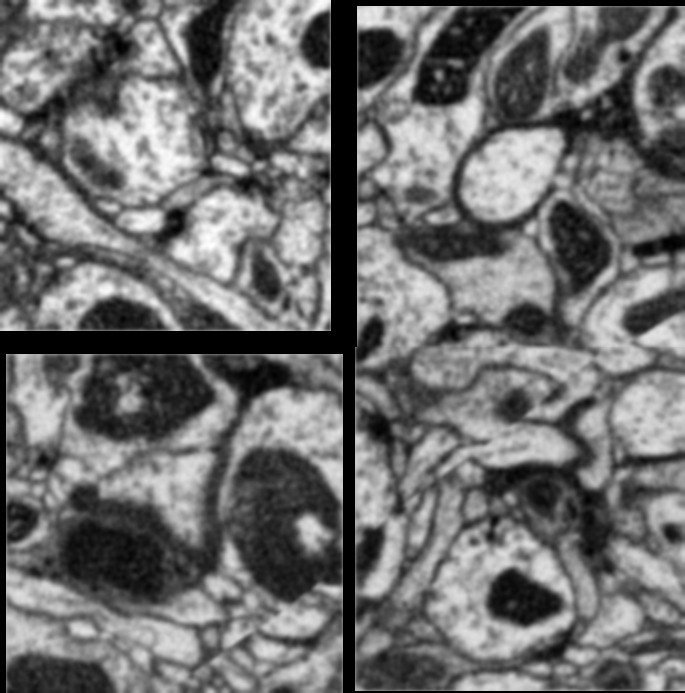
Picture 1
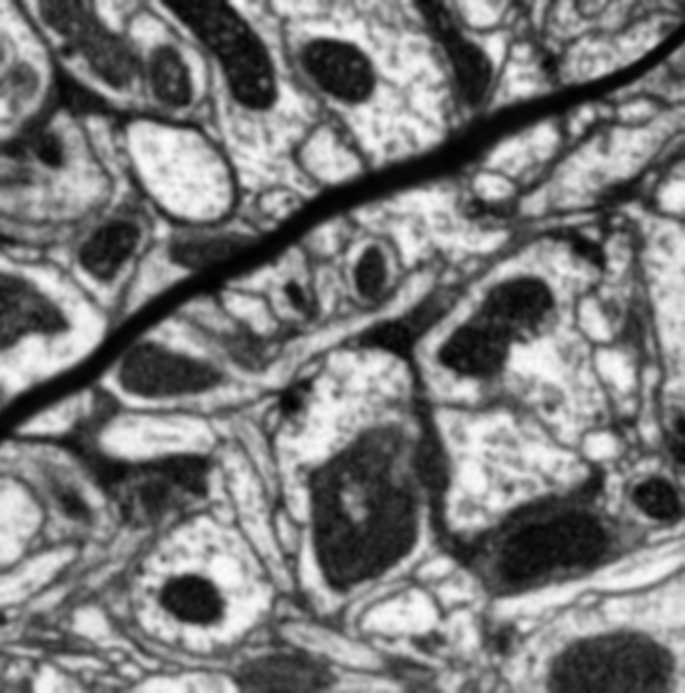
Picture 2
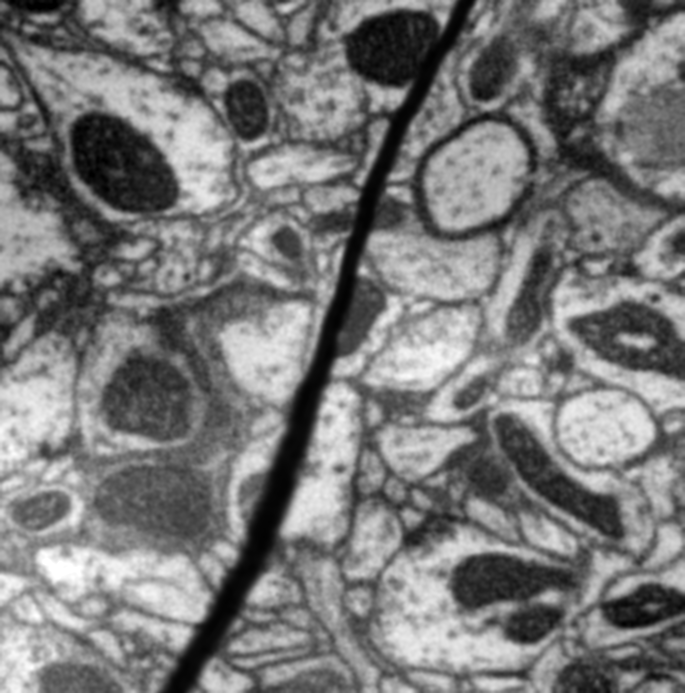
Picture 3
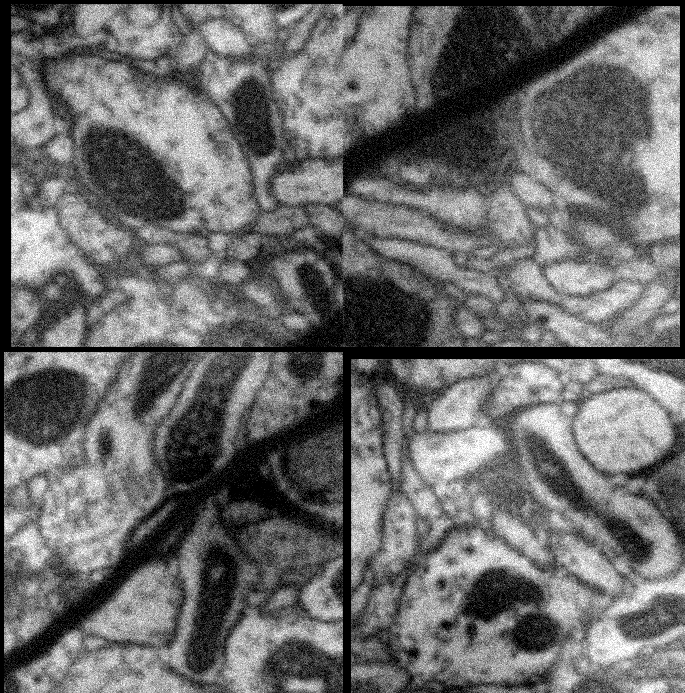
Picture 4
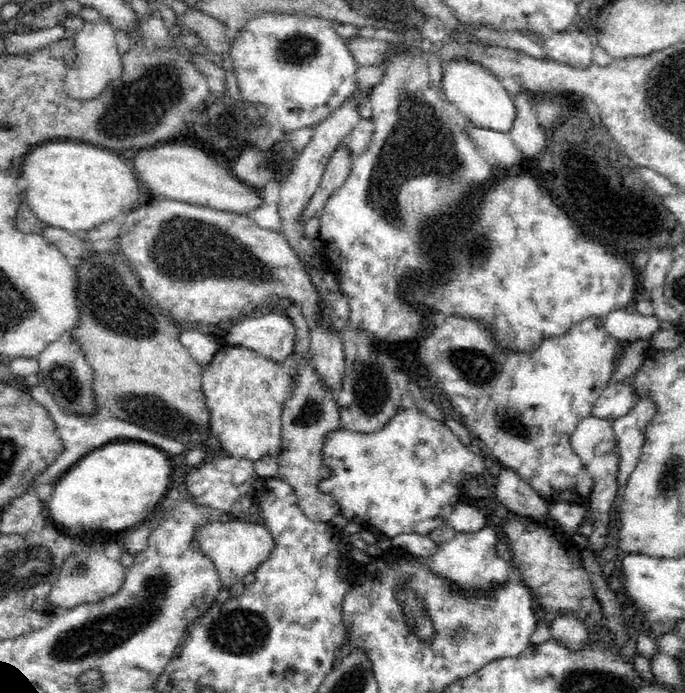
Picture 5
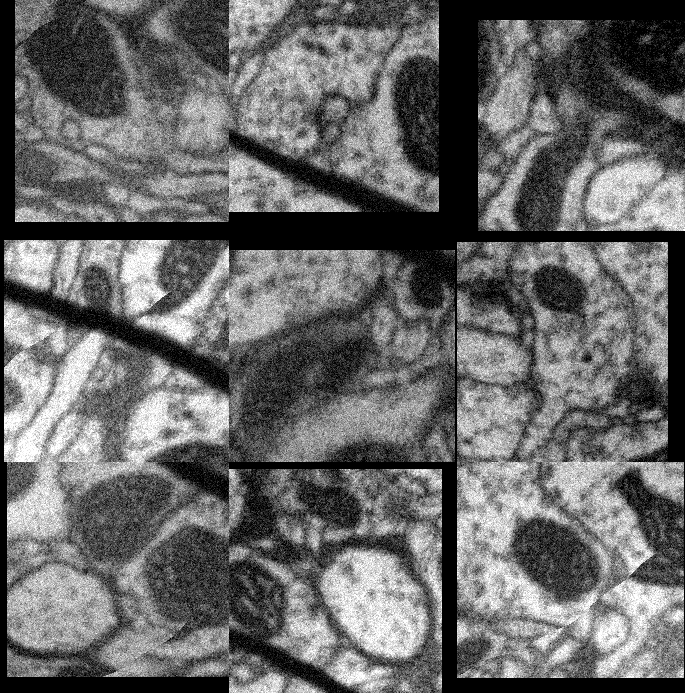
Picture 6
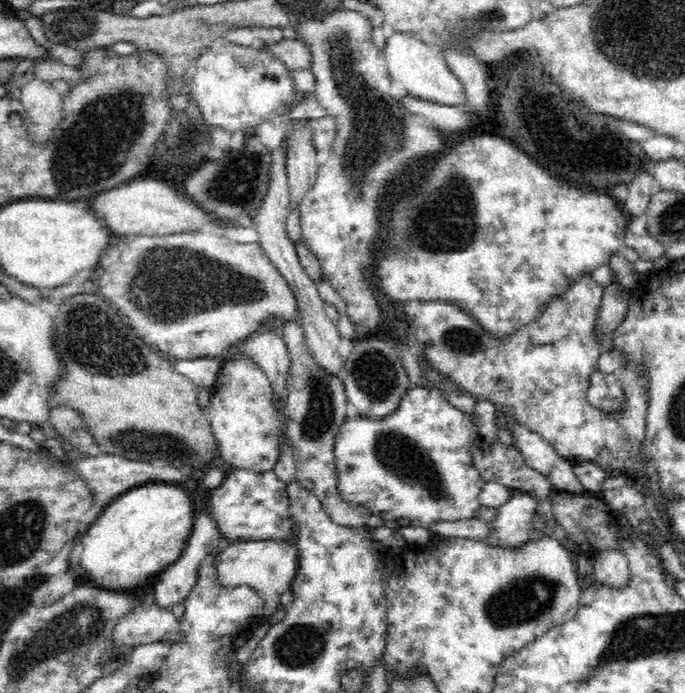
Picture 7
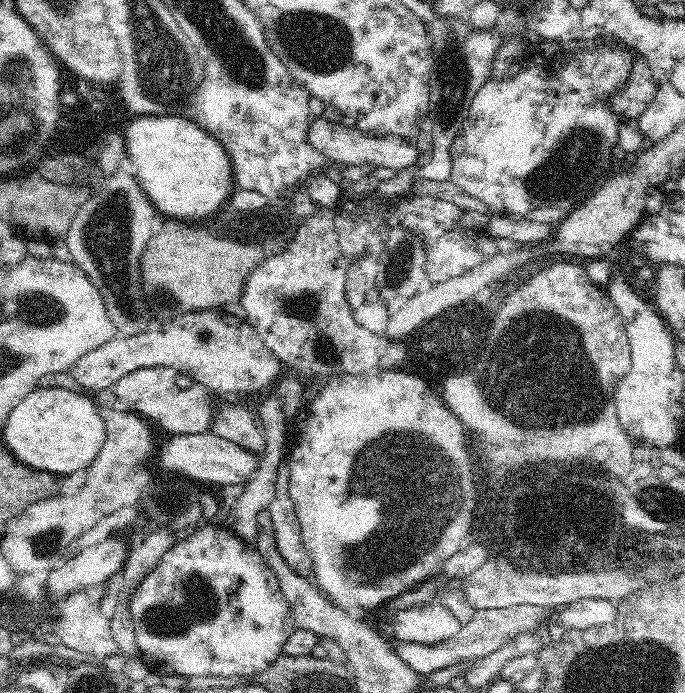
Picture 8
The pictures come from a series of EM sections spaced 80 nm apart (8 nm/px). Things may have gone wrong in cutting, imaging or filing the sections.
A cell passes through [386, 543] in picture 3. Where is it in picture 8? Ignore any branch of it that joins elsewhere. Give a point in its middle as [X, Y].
[288, 542]

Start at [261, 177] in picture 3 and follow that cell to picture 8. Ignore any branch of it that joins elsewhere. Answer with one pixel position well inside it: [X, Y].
[343, 145]

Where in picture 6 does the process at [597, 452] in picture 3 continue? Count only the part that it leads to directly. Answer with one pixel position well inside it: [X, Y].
[53, 611]

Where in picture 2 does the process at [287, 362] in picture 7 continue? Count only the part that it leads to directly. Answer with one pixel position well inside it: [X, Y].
[253, 311]

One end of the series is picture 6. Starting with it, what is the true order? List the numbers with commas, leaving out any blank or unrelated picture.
6, 7, 5, 2, 1, 8, 4, 3

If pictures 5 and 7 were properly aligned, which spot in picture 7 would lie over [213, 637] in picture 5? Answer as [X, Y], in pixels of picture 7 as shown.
[270, 656]

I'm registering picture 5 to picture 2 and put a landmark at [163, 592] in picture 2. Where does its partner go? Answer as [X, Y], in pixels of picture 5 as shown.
[259, 47]

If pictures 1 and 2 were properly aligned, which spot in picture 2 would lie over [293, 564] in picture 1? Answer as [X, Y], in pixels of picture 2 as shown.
[374, 534]

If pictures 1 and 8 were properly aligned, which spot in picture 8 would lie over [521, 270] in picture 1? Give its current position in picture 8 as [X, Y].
[161, 254]

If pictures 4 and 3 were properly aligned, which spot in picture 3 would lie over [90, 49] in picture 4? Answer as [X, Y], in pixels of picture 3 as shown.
[87, 43]

